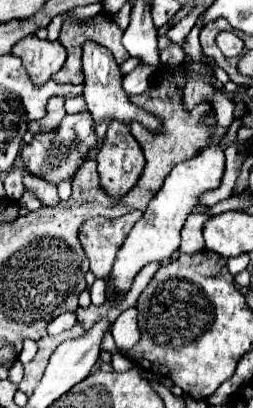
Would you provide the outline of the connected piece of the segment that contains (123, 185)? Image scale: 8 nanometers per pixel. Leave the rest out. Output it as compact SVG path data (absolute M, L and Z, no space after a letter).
M116 120L110 122L96 160L100 182L110 196L124 196L124 192L136 184L146 164L144 152L136 138L128 132L128 126Z

